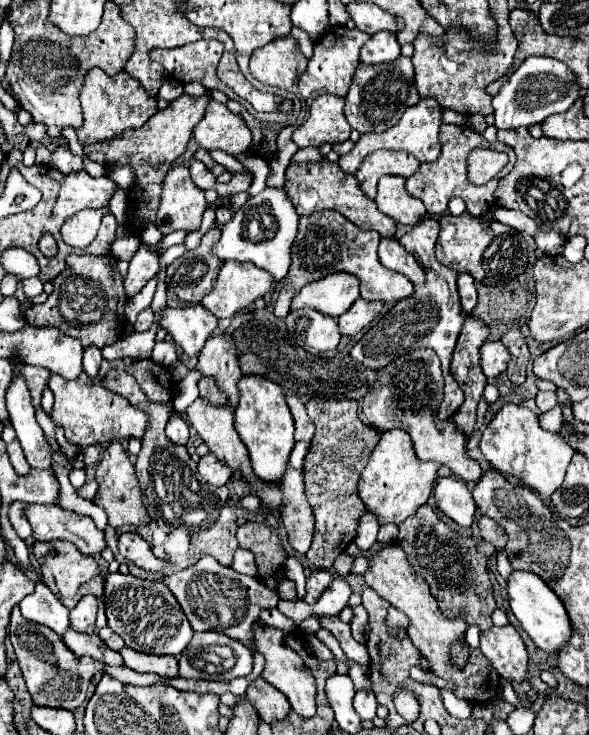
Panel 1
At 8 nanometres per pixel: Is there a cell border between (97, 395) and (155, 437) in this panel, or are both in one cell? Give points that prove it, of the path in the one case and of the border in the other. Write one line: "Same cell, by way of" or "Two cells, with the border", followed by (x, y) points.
Two cells, with the border (103, 378), (101, 384), (107, 390), (121, 394), (134, 407), (139, 408), (139, 410), (146, 412), (146, 415), (148, 415), (147, 429), (140, 439)

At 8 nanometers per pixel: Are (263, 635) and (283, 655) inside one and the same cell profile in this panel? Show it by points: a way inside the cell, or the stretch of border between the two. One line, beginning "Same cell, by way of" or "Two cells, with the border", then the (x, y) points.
Same cell, by way of (268, 651)

